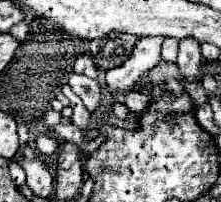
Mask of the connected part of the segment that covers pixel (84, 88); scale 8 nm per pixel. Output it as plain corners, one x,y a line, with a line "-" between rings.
70,74
68,84
70,84
72,92
76,96
80,96
80,100
84,102
88,112
96,112
100,108
100,104
102,104
102,86
96,80
92,80
88,76

